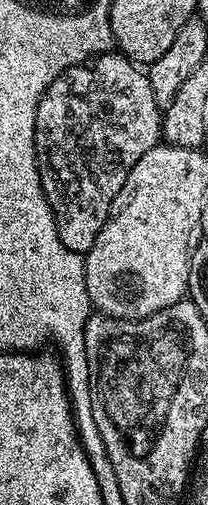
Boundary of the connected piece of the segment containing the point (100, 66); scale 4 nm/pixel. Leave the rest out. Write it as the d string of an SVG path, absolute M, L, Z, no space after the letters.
M109 50L95 57L91 62L76 64L73 68L65 70L58 78L54 78L54 82L50 82L50 86L44 91L38 102L38 110L36 111L36 165L40 171L40 185L56 219L58 238L62 238L63 244L69 250L83 254L90 250L90 246L94 246L94 238L98 238L98 230L102 230L102 226L110 214L110 206L114 202L114 198L118 198L118 190L122 190L122 182L126 182L134 162L138 162L138 158L142 158L142 154L146 154L146 150L161 143L161 115L162 108L154 98L154 90L150 90L147 71L141 65L133 64L127 56L116 50Z

